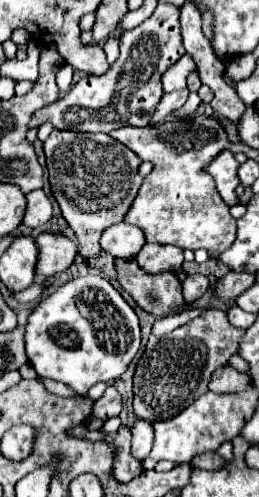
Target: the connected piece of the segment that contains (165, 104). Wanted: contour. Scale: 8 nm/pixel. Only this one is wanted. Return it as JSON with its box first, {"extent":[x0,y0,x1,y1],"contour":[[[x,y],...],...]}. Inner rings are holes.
{"extent":[153,89,189,121],"contour":[[[181,89],[181,91],[173,91],[173,93],[163,95],[157,105],[153,121],[163,121],[169,113],[173,113],[175,109],[181,109],[185,105],[187,97],[189,97],[189,89]]]}

